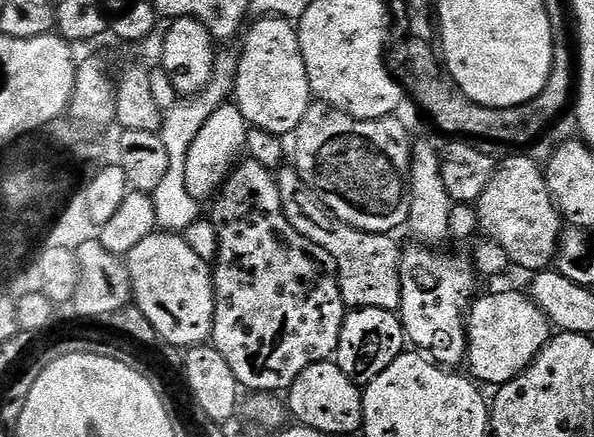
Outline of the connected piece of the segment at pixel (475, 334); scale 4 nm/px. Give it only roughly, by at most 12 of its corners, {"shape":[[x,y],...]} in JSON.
{"shape":[[527,294],[466,312],[466,367],[492,389],[514,381],[554,334]]}

